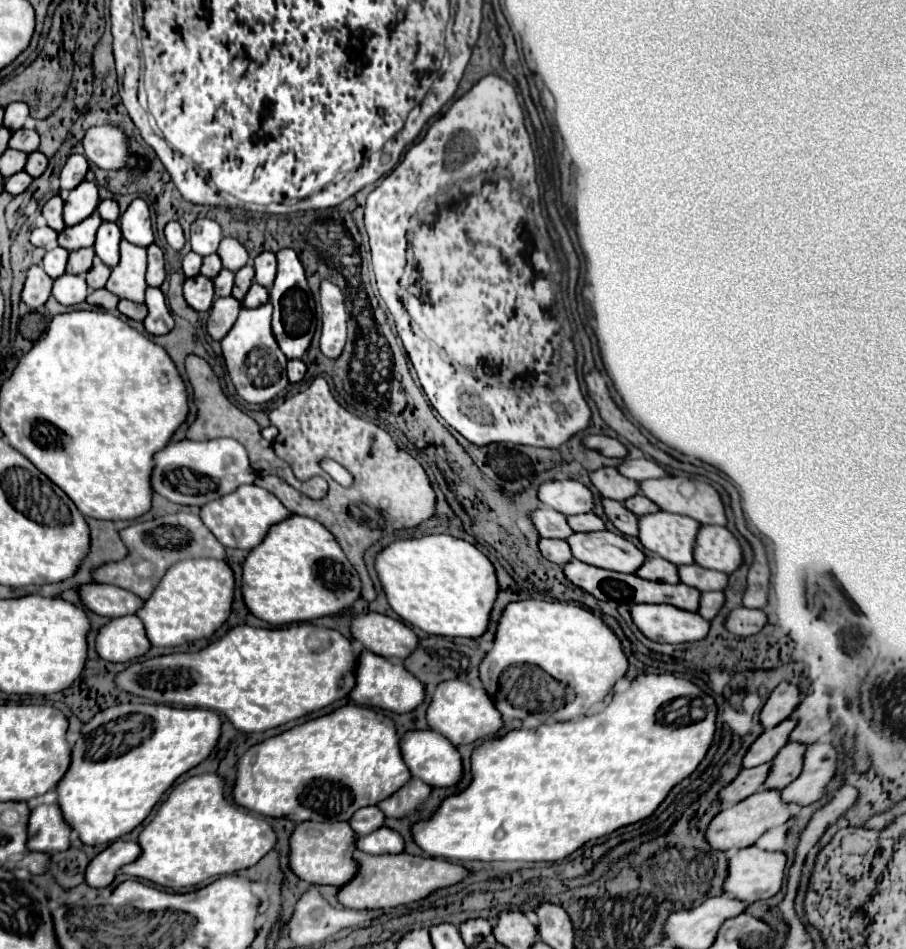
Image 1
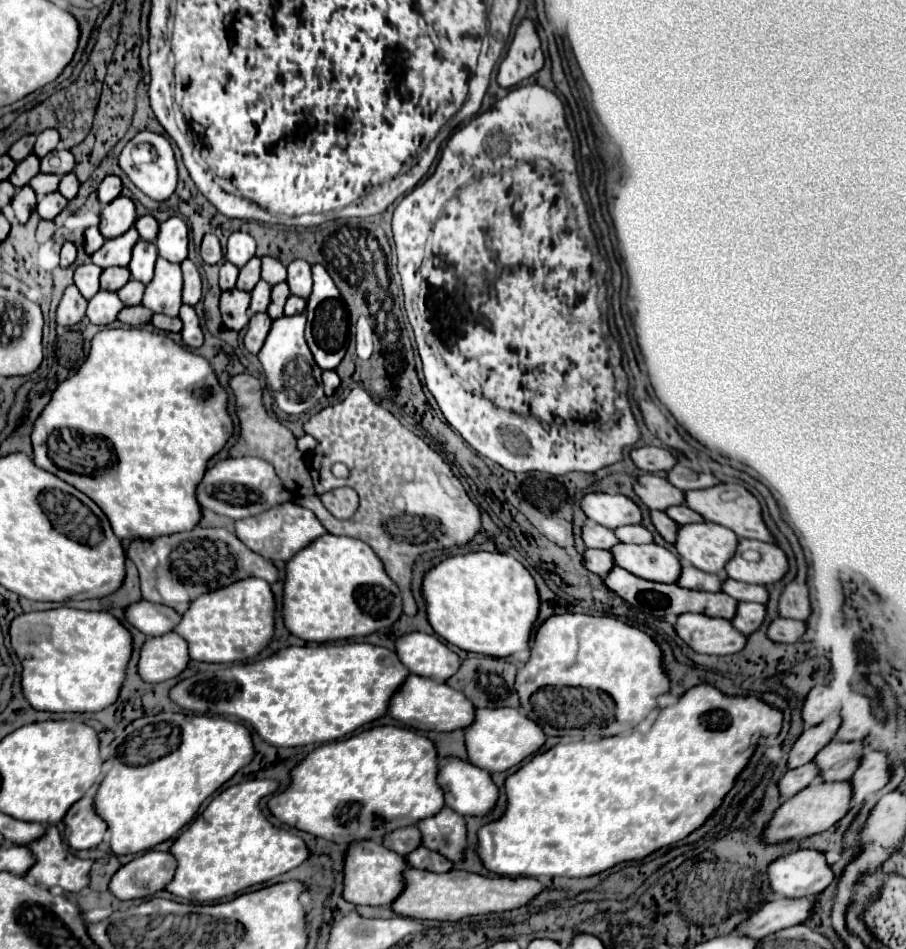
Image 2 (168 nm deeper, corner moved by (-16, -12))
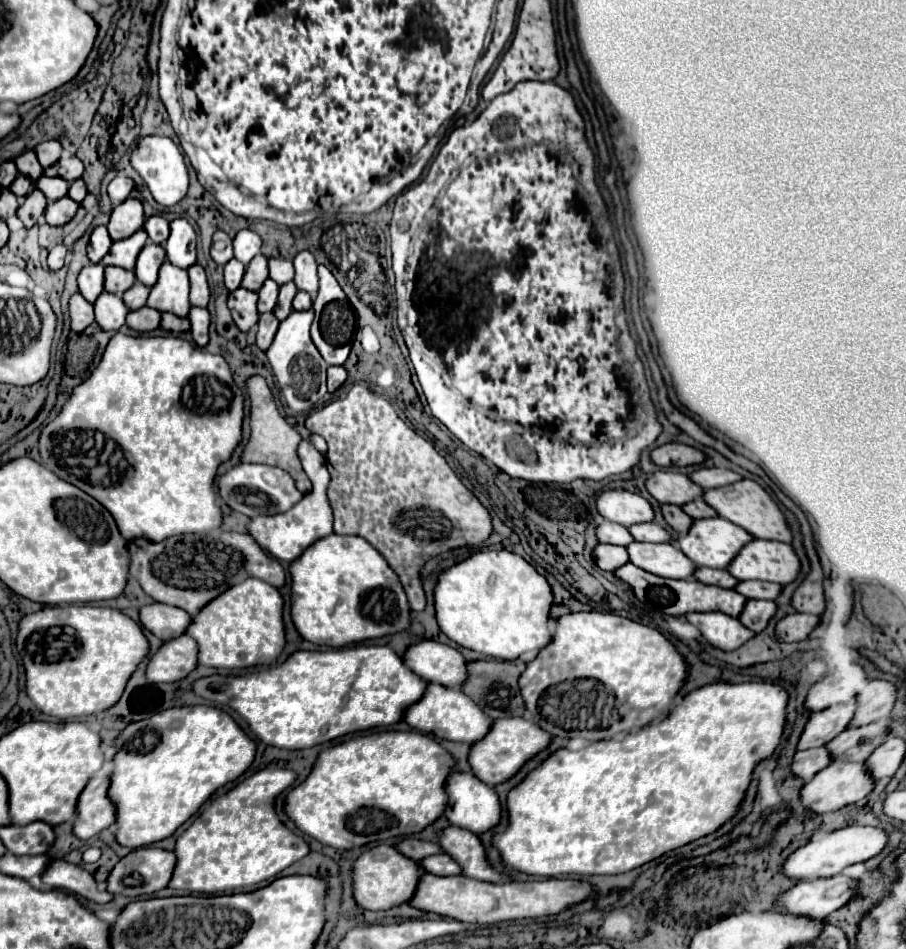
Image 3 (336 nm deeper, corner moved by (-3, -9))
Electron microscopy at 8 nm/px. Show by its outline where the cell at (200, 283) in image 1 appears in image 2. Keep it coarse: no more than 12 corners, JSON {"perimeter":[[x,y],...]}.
{"perimeter":[[230,289],[220,295],[220,315],[228,329],[248,325],[250,293]]}

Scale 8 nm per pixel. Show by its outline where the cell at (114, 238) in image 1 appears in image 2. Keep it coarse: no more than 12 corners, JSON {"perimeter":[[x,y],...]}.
{"perimeter":[[140,239],[128,271],[136,281],[152,279],[156,245]]}

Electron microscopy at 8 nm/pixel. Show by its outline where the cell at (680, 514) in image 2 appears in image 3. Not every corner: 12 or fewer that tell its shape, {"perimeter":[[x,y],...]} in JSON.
{"perimeter":[[703,498],[685,504],[691,518],[717,516]]}

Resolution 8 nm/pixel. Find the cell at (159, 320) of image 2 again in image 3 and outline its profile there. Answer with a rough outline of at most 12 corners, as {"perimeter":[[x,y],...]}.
{"perimeter":[[165,312],[161,328],[179,334],[189,332],[191,322]]}

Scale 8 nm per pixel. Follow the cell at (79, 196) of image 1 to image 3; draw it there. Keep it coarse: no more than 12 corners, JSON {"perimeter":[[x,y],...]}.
{"perimeter":[[129,198],[113,208],[107,224],[113,240],[141,230],[141,200]]}

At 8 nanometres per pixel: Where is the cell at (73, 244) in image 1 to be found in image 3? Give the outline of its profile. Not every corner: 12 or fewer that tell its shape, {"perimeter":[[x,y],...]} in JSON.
{"perimeter":[[143,230],[131,240],[113,242],[103,258],[107,266],[133,270],[137,256],[147,246]]}

